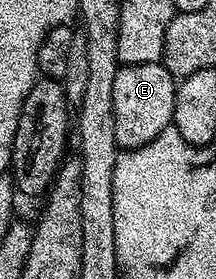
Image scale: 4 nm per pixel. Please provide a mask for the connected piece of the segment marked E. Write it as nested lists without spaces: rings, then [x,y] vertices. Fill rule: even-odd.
[[[161,62],[122,65],[115,76],[115,140],[118,147],[133,150],[170,129],[175,112],[177,82]]]

